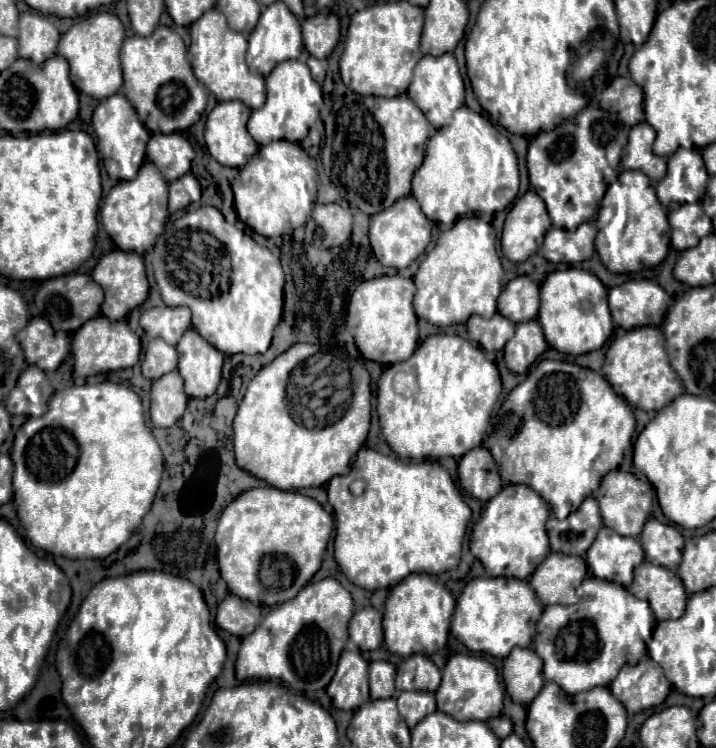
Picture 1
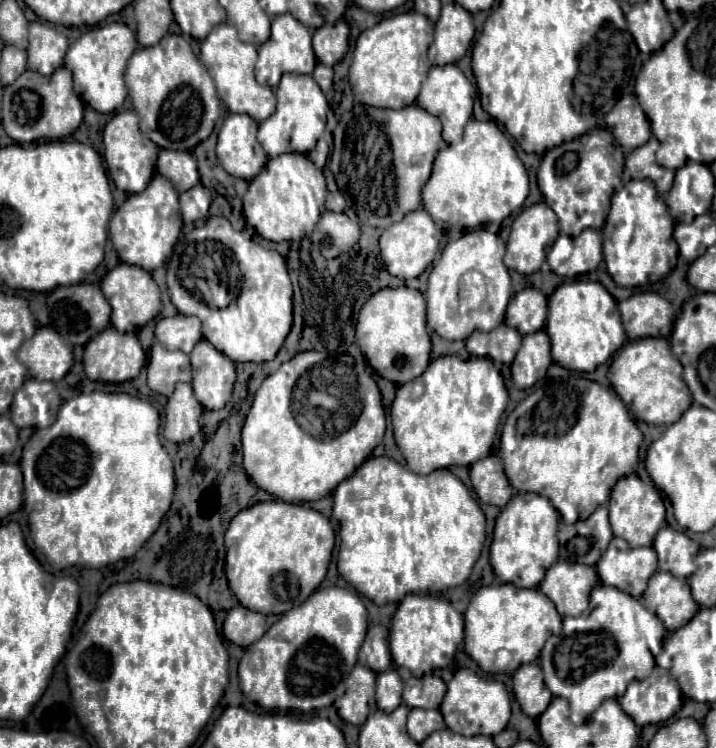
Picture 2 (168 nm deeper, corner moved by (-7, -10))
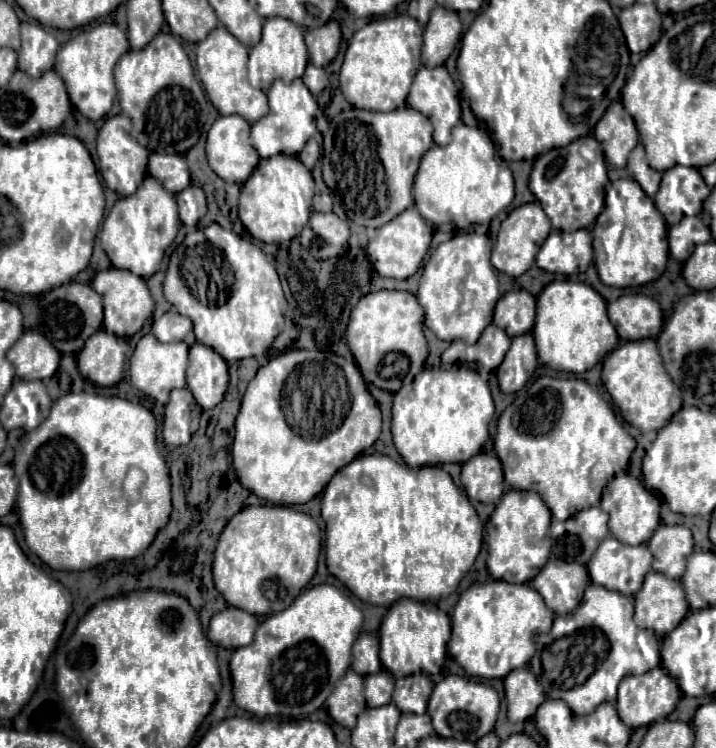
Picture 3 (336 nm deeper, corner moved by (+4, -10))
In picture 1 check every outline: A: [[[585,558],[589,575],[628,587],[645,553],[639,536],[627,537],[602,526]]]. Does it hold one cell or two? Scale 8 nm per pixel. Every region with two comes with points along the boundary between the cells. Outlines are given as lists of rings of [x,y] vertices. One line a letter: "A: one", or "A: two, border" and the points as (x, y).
A: one

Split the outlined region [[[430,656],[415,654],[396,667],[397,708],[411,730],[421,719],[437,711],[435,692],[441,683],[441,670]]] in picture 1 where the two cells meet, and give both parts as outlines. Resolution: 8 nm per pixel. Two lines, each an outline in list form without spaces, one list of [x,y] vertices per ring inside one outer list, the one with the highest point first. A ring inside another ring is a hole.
[[[415,654],[396,667],[395,688],[404,692],[435,692],[441,683],[441,670],[430,656]]]
[[[398,691],[396,698],[399,713],[411,730],[421,719],[437,711],[435,694],[432,692]]]

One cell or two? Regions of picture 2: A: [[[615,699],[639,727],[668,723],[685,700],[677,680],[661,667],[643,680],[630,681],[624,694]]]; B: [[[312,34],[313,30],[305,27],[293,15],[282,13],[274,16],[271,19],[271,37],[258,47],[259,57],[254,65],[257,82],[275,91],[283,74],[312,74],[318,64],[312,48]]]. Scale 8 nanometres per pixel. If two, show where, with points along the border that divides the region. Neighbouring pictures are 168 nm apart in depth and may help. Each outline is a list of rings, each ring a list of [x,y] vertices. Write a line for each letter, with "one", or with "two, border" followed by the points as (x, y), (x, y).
A: one
B: one

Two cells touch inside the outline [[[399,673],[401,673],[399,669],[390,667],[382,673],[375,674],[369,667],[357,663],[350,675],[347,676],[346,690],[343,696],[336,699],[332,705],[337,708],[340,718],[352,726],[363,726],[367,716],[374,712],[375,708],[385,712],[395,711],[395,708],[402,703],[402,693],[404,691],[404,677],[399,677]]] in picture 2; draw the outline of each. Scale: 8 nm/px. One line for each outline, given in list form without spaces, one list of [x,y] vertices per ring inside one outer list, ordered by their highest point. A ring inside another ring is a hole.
[[[360,663],[354,665],[345,682],[343,696],[332,705],[341,719],[352,726],[363,726],[367,716],[375,710],[376,674]]]
[[[390,667],[376,674],[375,707],[378,710],[392,712],[402,703],[404,677],[399,677],[399,673],[401,673],[399,669]]]

